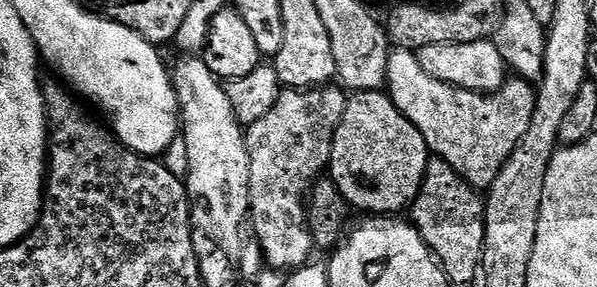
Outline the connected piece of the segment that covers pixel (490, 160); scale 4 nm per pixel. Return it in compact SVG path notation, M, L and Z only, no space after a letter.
M394 48L387 63L387 92L395 107L423 135L430 154L442 157L461 178L478 191L488 190L495 183L499 171L507 163L507 159L519 147L519 139L527 135L527 127L531 127L531 115L537 102L536 88L530 82L520 79L506 80L500 89L492 93L472 93L470 89L459 89L448 85L421 69L416 52L412 49Z

